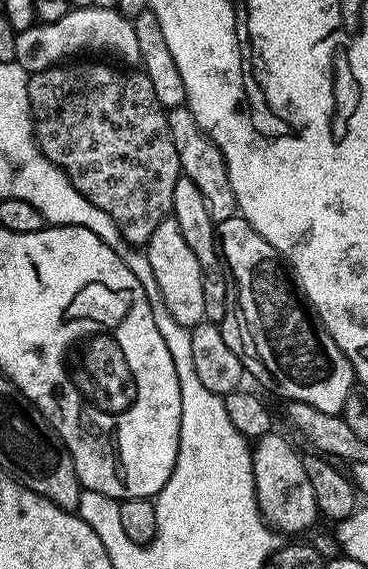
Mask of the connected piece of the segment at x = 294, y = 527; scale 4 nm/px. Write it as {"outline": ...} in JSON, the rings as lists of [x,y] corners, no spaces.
{"outline":[[[272,430],[266,436],[259,437],[253,444],[251,461],[253,462],[253,482],[255,483],[257,502],[263,519],[271,525],[274,531],[280,534],[303,532],[306,528],[313,527],[315,520],[320,519],[317,494],[313,494],[313,486],[309,483],[309,474],[305,474],[301,452],[298,452],[285,437],[278,436],[277,432]]]}

